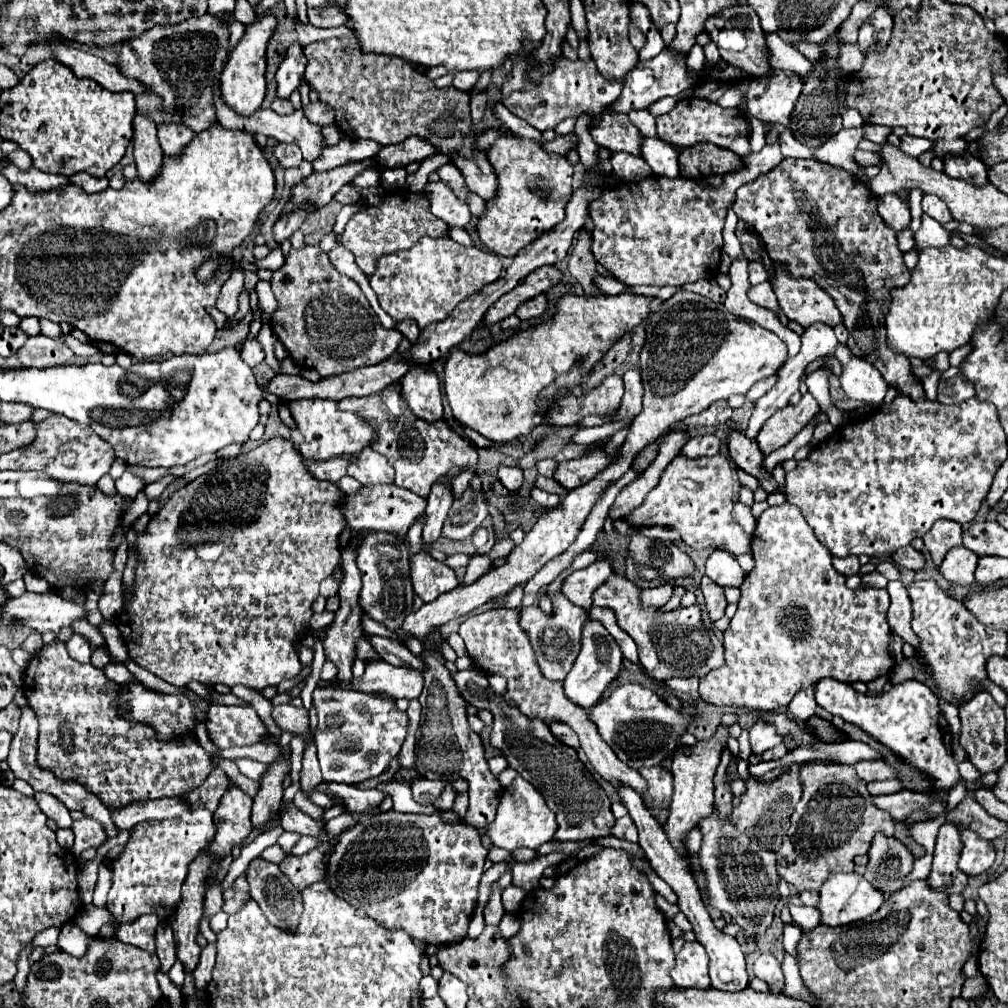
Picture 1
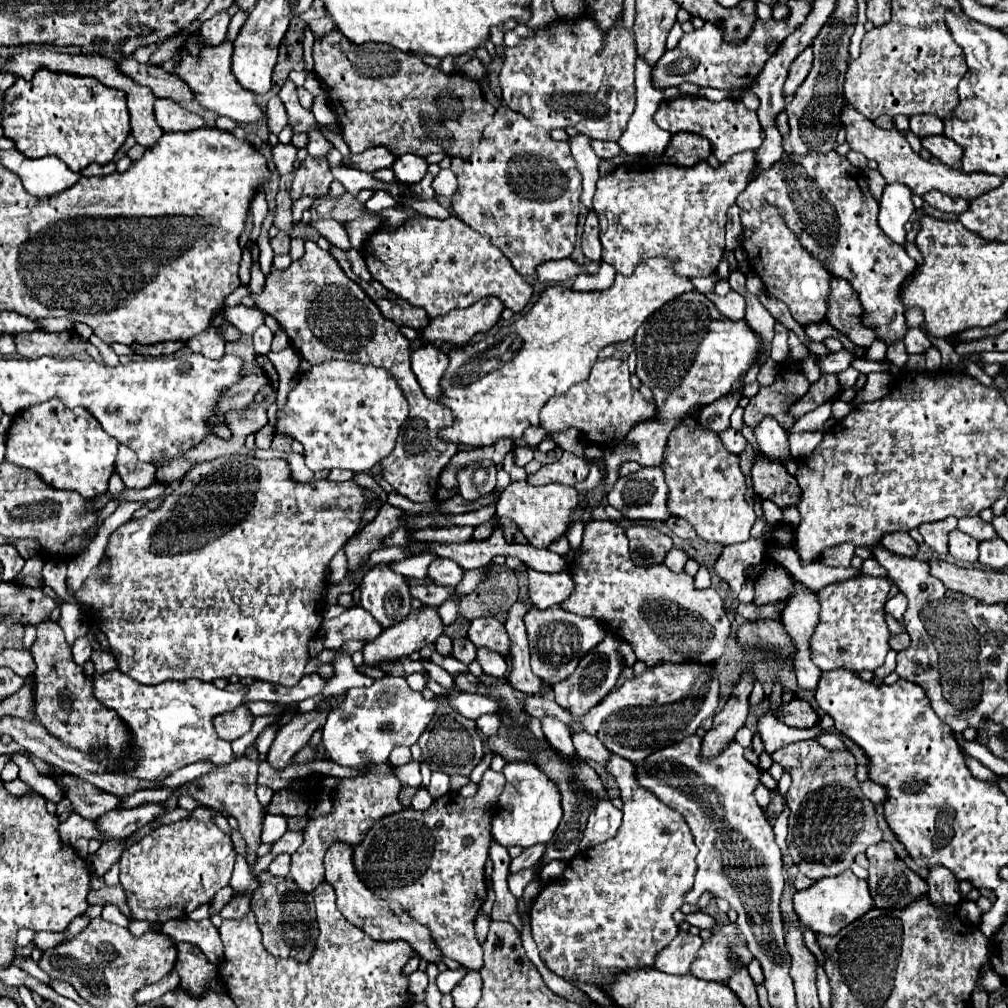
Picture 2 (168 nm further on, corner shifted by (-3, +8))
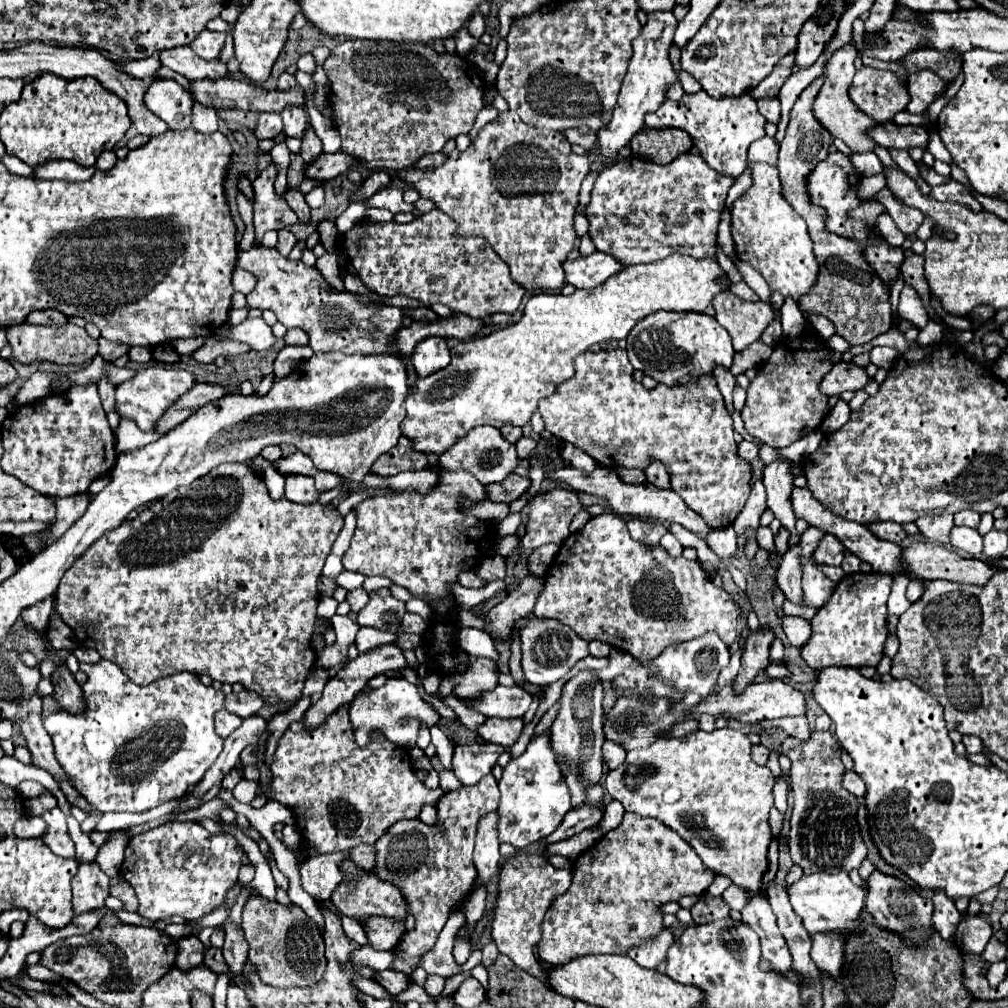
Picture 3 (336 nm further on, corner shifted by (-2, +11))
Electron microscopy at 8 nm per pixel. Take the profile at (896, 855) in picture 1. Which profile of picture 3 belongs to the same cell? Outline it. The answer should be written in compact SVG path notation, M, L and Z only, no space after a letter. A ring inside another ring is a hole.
M874 871L868 879L868 895L866 895L866 909L874 917L874 923L882 929L888 929L892 933L900 933L906 941L912 941L912 945L918 945L932 933L932 913L934 905L930 899L922 899L912 887L906 887L902 881L888 877L880 871Z

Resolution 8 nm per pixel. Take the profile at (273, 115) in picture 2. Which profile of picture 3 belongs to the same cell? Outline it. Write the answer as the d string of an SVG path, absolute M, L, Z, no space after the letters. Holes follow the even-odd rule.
M262 113L256 127L254 127L256 139L274 139L280 133L282 133L282 117L280 117L280 113Z

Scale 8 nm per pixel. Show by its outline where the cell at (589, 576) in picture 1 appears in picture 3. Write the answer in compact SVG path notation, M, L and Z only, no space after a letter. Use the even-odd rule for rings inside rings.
M528 575L522 579L518 589L508 593L508 597L498 605L494 605L484 617L476 617L470 611L458 611L458 617L460 617L458 623L460 627L482 629L494 641L506 641L510 637L514 623L532 613L536 597L540 595L542 587L544 587L542 579Z

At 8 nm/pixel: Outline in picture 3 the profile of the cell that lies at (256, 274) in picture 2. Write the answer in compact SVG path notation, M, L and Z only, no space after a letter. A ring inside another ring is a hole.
M270 165L262 173L258 173L258 177L252 181L254 229L256 229L258 241L270 229L280 231L292 223L296 223L296 213L288 207L288 203L282 197L276 197L274 179L276 179L276 167Z

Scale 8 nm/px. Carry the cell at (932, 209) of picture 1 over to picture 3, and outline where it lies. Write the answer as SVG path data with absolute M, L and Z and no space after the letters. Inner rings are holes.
M954 179L938 185L938 187L932 187L930 191L930 197L936 199L936 201L956 201L956 203L964 203L968 205L972 211L982 211L982 205L976 201L976 197L970 193L970 189Z

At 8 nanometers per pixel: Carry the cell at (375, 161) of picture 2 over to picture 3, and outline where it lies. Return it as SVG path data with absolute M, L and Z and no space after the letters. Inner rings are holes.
M338 151L334 155L320 153L320 157L316 157L316 161L312 161L312 165L304 167L304 177L326 183L326 181L332 181L334 177L346 173L352 165L356 165L356 159L342 151Z

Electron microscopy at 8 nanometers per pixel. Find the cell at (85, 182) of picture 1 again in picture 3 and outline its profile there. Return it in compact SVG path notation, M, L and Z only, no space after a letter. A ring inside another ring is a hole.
M106 151L106 153L102 153L102 155L98 157L96 167L98 167L98 169L102 169L102 171L108 171L108 169L112 169L112 167L114 167L114 163L116 163L116 161L118 161L116 153L114 153L114 151Z

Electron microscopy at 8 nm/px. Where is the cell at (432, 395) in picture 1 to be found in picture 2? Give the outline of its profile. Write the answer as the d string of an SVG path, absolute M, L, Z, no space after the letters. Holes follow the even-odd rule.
M425 344L411 354L413 374L417 376L417 382L421 384L425 396L429 396L431 400L439 400L443 396L441 380L447 364L449 358L443 350L437 348L437 344Z

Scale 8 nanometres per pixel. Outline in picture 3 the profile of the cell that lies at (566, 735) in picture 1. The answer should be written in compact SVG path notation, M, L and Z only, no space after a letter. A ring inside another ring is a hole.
M604 741L602 755L604 755L604 761L606 761L608 769L620 767L624 763L624 759L626 759L626 751L618 743L614 743L614 741Z

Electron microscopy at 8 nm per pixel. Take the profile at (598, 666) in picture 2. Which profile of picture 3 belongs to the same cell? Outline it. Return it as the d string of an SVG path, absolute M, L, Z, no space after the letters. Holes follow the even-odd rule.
M580 671L574 679L570 679L558 703L562 705L554 725L552 725L552 749L558 755L556 763L564 773L564 781L570 789L572 807L580 807L588 803L588 787L598 785L602 779L602 743L606 741L602 725L604 725L604 711L602 711L602 683L594 679L594 671Z

